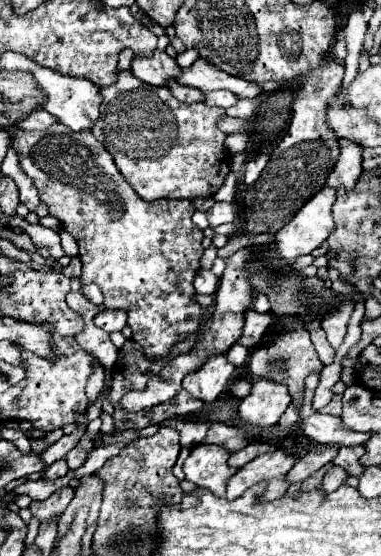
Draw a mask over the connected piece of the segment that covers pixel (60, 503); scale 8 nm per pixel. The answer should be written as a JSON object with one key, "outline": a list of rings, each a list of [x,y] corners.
{"outline":[[[63,487],[59,491],[55,491],[49,499],[45,501],[33,501],[29,511],[35,519],[39,519],[39,523],[43,521],[57,521],[61,517],[61,513],[67,509],[69,501],[73,499],[73,487]]]}

